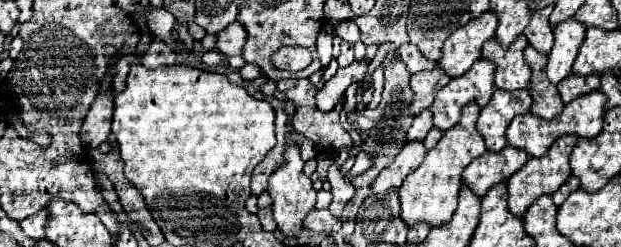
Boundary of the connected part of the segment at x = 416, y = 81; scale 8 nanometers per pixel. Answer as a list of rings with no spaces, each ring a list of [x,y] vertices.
[[[435,66],[429,72],[417,72],[411,76],[411,88],[415,92],[413,98],[413,108],[411,114],[419,114],[421,110],[425,110],[427,106],[431,106],[435,92],[439,88],[443,88],[449,82],[449,74],[445,74],[445,70],[441,70],[439,66]]]

